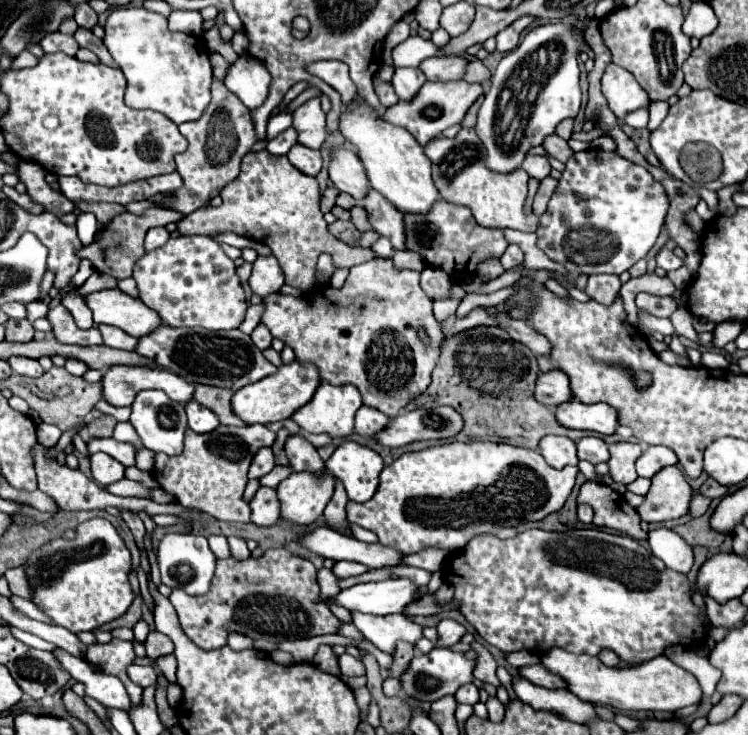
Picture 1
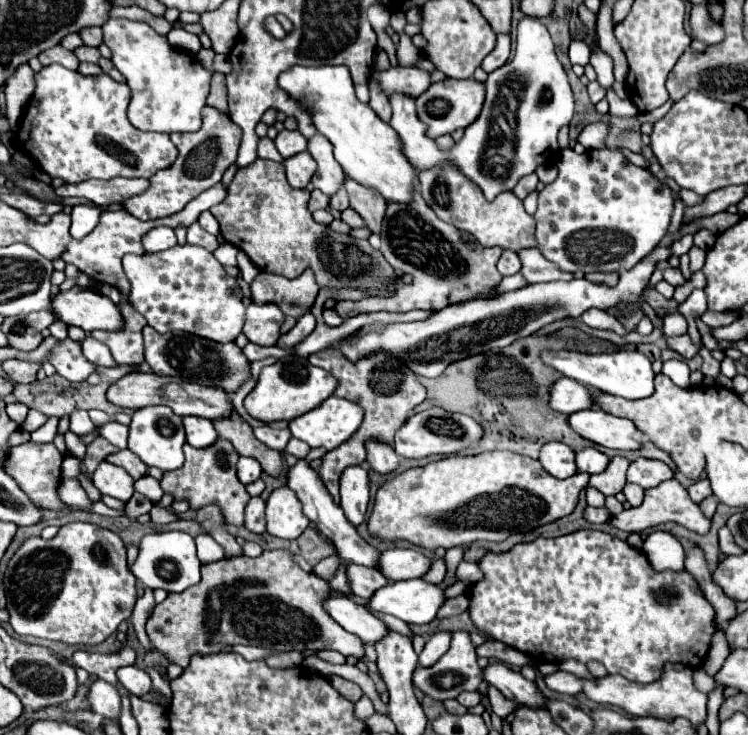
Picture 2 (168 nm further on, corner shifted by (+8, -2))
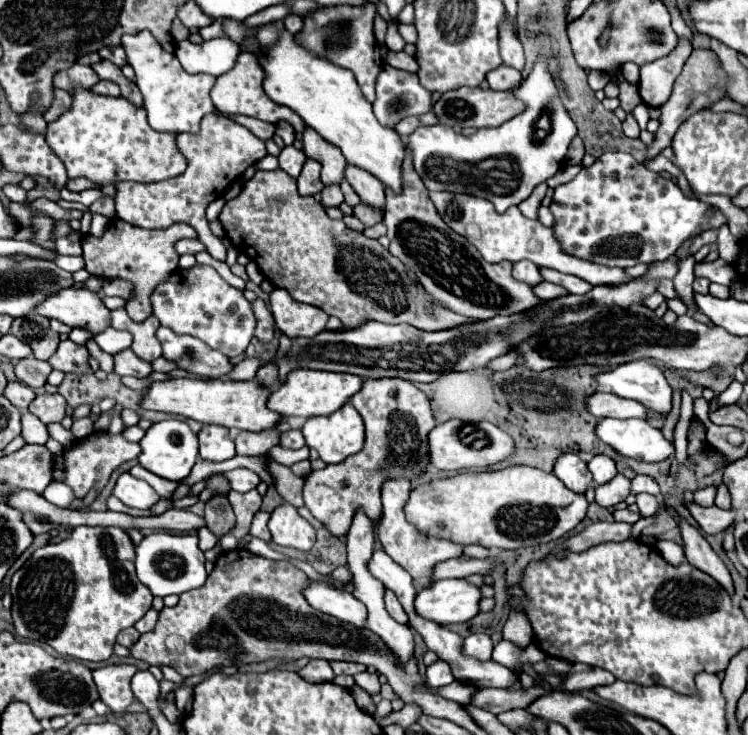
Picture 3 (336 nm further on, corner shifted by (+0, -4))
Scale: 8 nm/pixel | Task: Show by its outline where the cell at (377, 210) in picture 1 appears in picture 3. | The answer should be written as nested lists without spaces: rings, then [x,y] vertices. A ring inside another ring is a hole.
[[[346,165],[344,179],[354,187],[354,191],[360,195],[360,199],[364,203],[384,209],[386,197],[384,197],[384,185],[380,183],[380,179],[376,179],[372,173],[368,173],[360,167],[352,167],[352,165]]]

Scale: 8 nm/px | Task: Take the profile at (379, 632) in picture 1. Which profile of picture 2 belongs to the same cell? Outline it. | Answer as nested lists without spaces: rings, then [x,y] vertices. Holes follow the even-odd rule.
[[[344,595],[330,597],[324,603],[324,607],[336,623],[340,623],[346,631],[358,635],[364,643],[374,645],[376,641],[380,641],[380,637],[388,635],[388,627],[382,619],[374,617],[366,607],[356,605],[354,601],[350,601]]]

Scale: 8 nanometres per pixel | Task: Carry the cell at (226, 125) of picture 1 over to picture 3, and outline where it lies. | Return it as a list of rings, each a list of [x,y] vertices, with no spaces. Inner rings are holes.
[[[208,113],[200,123],[198,133],[180,133],[176,135],[178,151],[186,157],[186,171],[178,177],[164,179],[158,183],[114,183],[116,187],[116,215],[136,227],[142,229],[166,229],[172,223],[188,223],[196,229],[198,239],[206,245],[208,253],[216,261],[226,261],[226,247],[218,237],[214,237],[208,229],[208,219],[204,215],[206,207],[224,195],[232,183],[236,183],[242,173],[266,157],[264,141],[252,135],[246,127],[236,121],[220,115]]]

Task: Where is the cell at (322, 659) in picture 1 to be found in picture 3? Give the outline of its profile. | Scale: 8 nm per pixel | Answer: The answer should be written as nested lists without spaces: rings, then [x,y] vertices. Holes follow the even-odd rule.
[[[332,661],[330,665],[336,675],[356,675],[366,669],[366,665],[362,665],[362,663],[346,663],[346,661]]]

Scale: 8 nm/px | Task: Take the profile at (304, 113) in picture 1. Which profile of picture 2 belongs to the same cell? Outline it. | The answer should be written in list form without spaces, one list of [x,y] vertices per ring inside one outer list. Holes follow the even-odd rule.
[[[282,129],[278,133],[278,137],[274,139],[274,143],[276,143],[276,147],[278,147],[278,151],[282,153],[284,159],[292,157],[296,153],[302,153],[308,147],[308,139],[304,139],[304,135],[298,133],[298,129],[294,129],[294,131]]]

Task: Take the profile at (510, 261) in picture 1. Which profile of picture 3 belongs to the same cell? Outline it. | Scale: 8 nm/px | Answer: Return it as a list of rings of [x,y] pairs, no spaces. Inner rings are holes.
[[[520,261],[520,263],[514,263],[514,277],[518,281],[524,281],[524,283],[530,283],[530,285],[538,285],[542,283],[542,275],[540,275],[540,269],[534,265],[534,263],[528,263],[528,261]]]

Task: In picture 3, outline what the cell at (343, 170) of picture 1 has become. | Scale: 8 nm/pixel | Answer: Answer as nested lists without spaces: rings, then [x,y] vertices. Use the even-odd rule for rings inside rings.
[[[312,127],[304,129],[302,143],[304,143],[306,157],[312,157],[314,161],[322,165],[322,183],[324,185],[340,183],[344,177],[344,167],[346,167],[346,159],[342,151],[330,145],[328,141],[324,141],[316,131],[312,131]]]

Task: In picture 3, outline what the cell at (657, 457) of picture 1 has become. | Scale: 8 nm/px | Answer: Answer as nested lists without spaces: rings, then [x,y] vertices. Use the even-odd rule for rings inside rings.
[[[636,475],[632,479],[632,493],[638,495],[638,493],[650,493],[654,497],[660,497],[660,489],[658,489],[658,483],[648,477],[648,475]]]

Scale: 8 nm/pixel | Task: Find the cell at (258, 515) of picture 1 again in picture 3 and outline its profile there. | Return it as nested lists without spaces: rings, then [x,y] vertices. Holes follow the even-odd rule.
[[[258,511],[252,519],[252,527],[250,527],[250,535],[252,537],[258,537],[262,541],[270,541],[270,531],[268,531],[268,519],[270,519],[270,513],[266,511]]]

